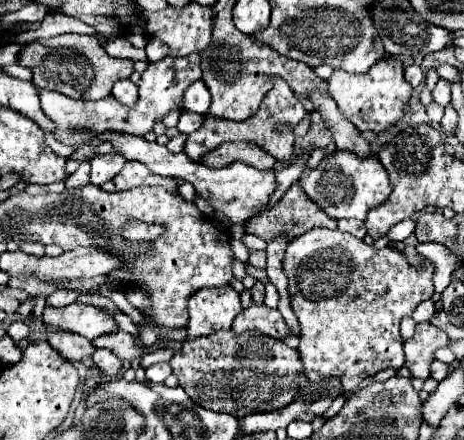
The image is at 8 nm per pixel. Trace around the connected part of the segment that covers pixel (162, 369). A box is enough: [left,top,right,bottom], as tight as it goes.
[147,363,171,383]

